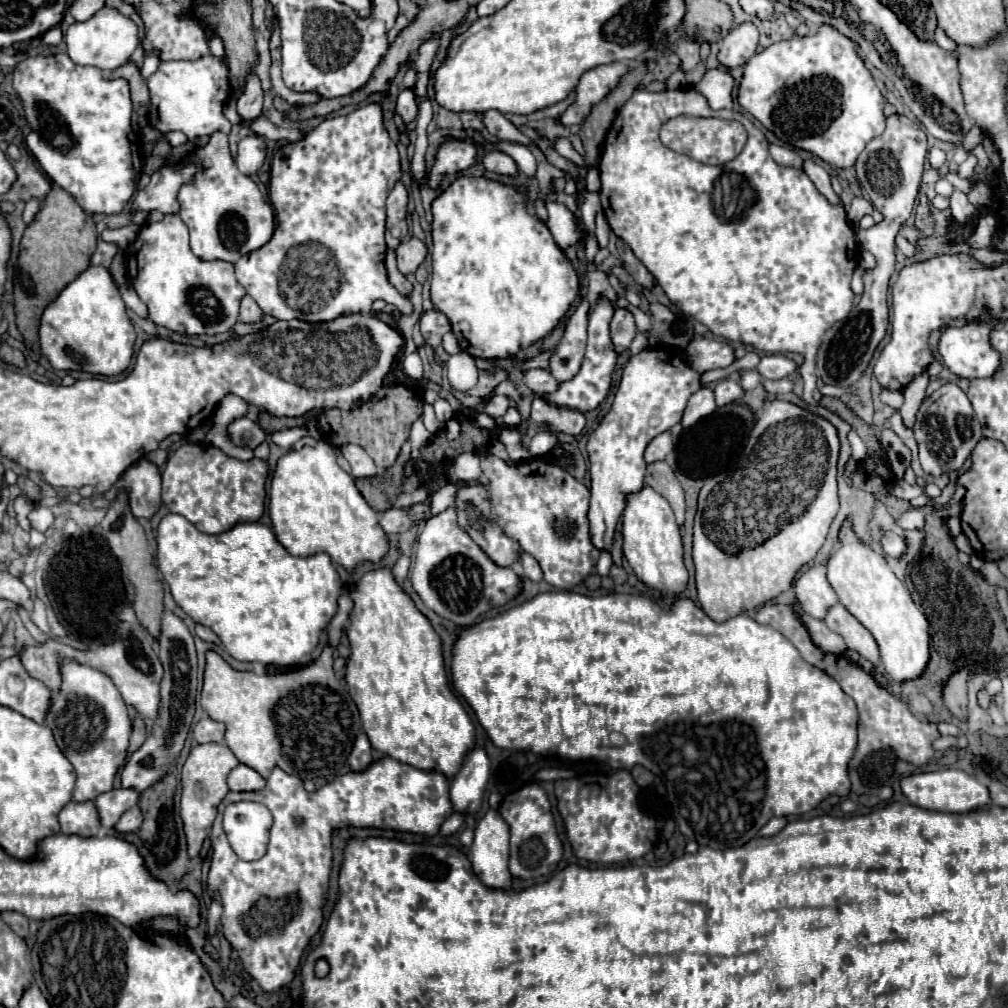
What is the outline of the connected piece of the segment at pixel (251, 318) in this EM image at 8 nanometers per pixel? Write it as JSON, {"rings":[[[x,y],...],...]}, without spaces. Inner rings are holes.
{"rings":[[[246,295],[240,305],[240,321],[242,323],[260,323],[262,317],[264,317],[262,309],[256,305],[256,301],[250,295]]]}

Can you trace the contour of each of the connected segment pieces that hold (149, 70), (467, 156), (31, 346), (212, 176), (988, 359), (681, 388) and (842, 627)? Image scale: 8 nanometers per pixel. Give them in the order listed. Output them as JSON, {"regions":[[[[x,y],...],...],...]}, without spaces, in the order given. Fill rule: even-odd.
{"regions":[[[[154,53],[154,55],[150,55],[150,57],[144,61],[144,65],[142,65],[142,69],[140,69],[140,75],[142,75],[144,79],[148,79],[148,77],[158,69],[158,65],[160,65],[160,61],[158,61],[158,55]]],[[[448,141],[448,143],[440,145],[438,155],[436,155],[436,163],[432,167],[430,185],[438,187],[442,181],[442,175],[458,173],[458,171],[470,167],[474,163],[474,157],[476,157],[476,145],[472,145],[472,143]]],[[[52,185],[52,191],[42,203],[34,223],[30,223],[22,237],[20,247],[20,269],[14,277],[14,309],[16,323],[24,337],[26,349],[34,361],[40,359],[40,343],[38,343],[38,327],[44,309],[58,297],[58,293],[74,281],[82,271],[88,269],[90,259],[96,251],[96,225],[90,215],[82,211],[82,207],[74,201],[74,197]]],[[[214,133],[206,147],[190,155],[202,161],[204,171],[178,193],[180,217],[190,229],[190,247],[202,261],[236,263],[242,255],[266,245],[274,233],[274,209],[264,201],[256,183],[242,175],[228,151],[228,137]]],[[[970,323],[962,329],[946,327],[940,335],[938,353],[944,359],[944,365],[958,377],[964,379],[978,379],[978,377],[992,377],[1000,365],[1000,353],[990,345],[990,327]]],[[[644,349],[638,355],[632,355],[626,363],[614,405],[588,439],[592,477],[588,523],[596,549],[612,551],[616,525],[628,503],[628,495],[634,495],[644,487],[646,463],[642,453],[646,445],[656,435],[680,423],[682,409],[700,387],[700,373],[694,373],[682,357],[664,349]]],[[[836,603],[830,609],[830,613],[824,617],[824,623],[844,637],[846,647],[850,651],[856,651],[860,657],[870,661],[872,667],[878,667],[880,663],[878,643],[874,641],[872,633],[842,603]]]]}

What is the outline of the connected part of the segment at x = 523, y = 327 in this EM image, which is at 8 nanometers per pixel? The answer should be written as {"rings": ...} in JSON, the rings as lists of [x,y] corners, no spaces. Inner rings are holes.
{"rings":[[[458,177],[454,179],[434,201],[432,201],[432,272],[430,278],[430,298],[434,307],[438,311],[442,311],[450,325],[452,331],[462,347],[464,353],[472,355],[472,357],[480,357],[480,359],[488,359],[488,361],[496,361],[496,359],[512,359],[516,357],[516,353],[520,349],[526,349],[542,339],[546,339],[554,327],[560,323],[560,319],[568,313],[572,301],[578,295],[578,275],[572,267],[572,263],[566,259],[564,251],[558,249],[558,245],[554,243],[548,227],[544,221],[540,221],[536,215],[532,215],[528,211],[528,193],[522,191],[518,185],[510,185],[510,183],[502,183],[498,179],[490,179],[490,177]]]}

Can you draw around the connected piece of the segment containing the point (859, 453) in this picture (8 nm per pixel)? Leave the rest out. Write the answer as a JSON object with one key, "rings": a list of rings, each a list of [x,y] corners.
{"rings":[[[855,431],[849,433],[848,439],[852,448],[852,458],[857,462],[865,461],[868,458],[868,453],[862,439]]]}

